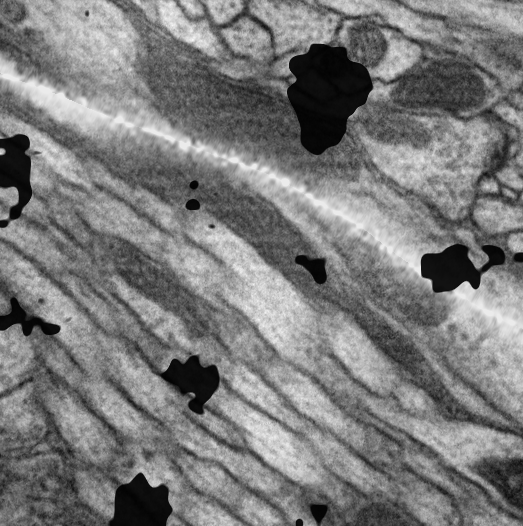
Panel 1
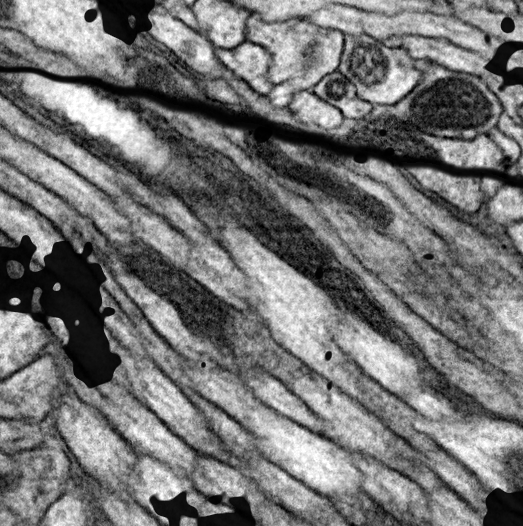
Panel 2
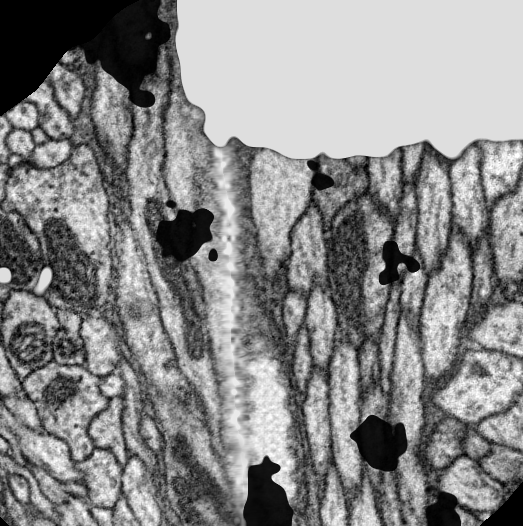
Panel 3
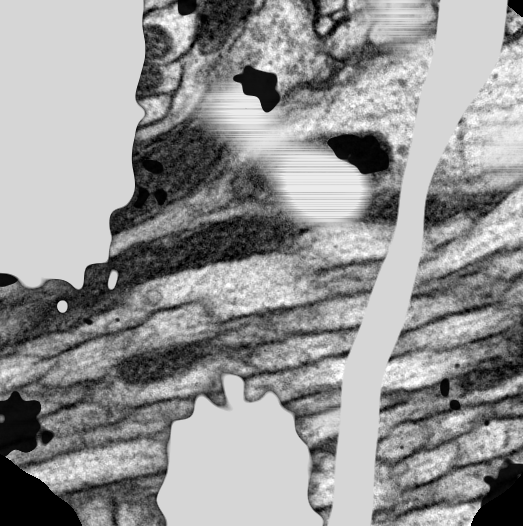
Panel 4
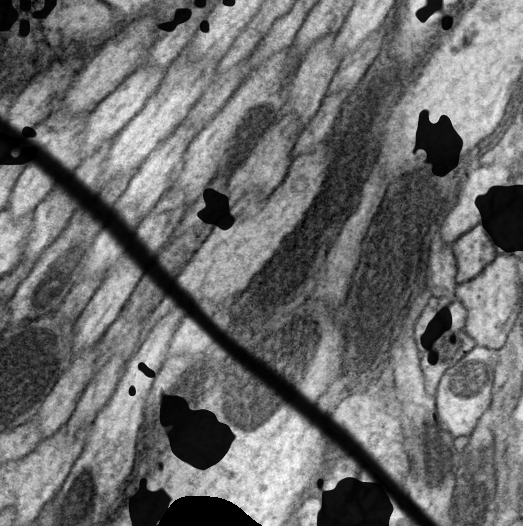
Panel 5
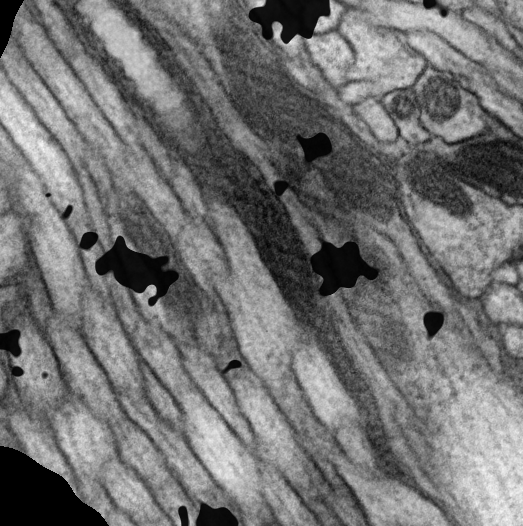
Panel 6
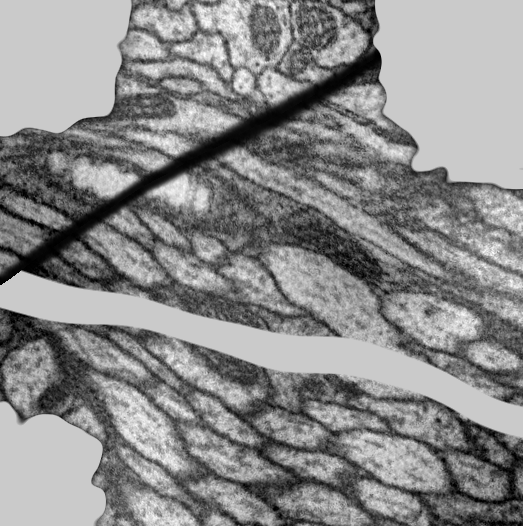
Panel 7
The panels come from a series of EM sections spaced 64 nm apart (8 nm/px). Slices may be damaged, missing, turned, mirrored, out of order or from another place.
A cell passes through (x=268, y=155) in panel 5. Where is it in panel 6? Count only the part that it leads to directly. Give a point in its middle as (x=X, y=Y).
(x=199, y=246)

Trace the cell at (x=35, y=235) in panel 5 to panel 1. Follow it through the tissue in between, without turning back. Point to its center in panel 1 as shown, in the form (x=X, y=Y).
(x=254, y=511)

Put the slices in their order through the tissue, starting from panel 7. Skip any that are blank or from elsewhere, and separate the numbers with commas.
7, 3, 2, 6, 1, 4, 5

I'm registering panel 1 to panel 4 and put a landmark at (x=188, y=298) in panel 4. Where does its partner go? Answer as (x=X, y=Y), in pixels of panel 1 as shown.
(x=207, y=248)

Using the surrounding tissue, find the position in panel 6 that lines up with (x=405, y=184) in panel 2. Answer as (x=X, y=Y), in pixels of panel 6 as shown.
(x=417, y=250)

